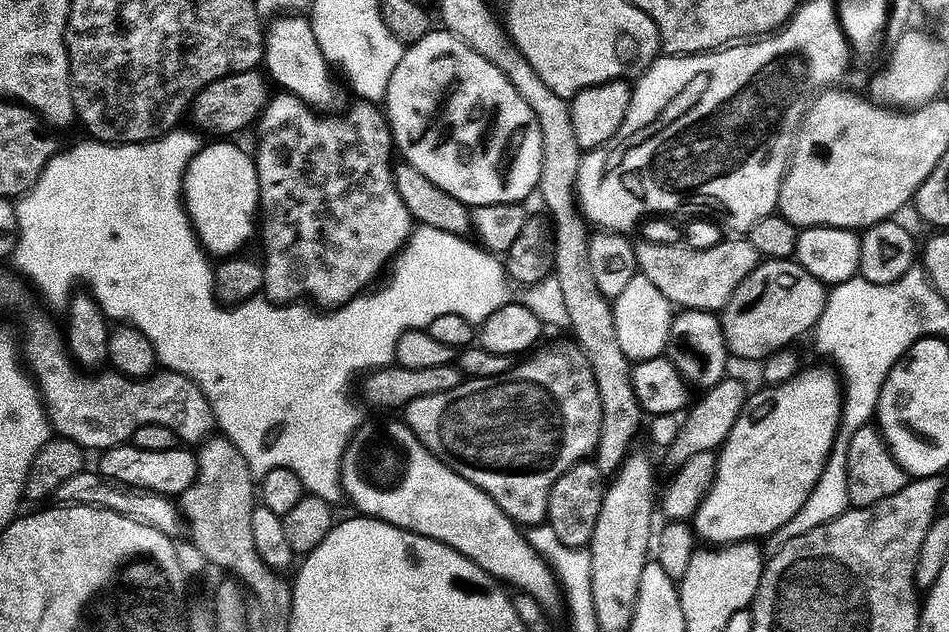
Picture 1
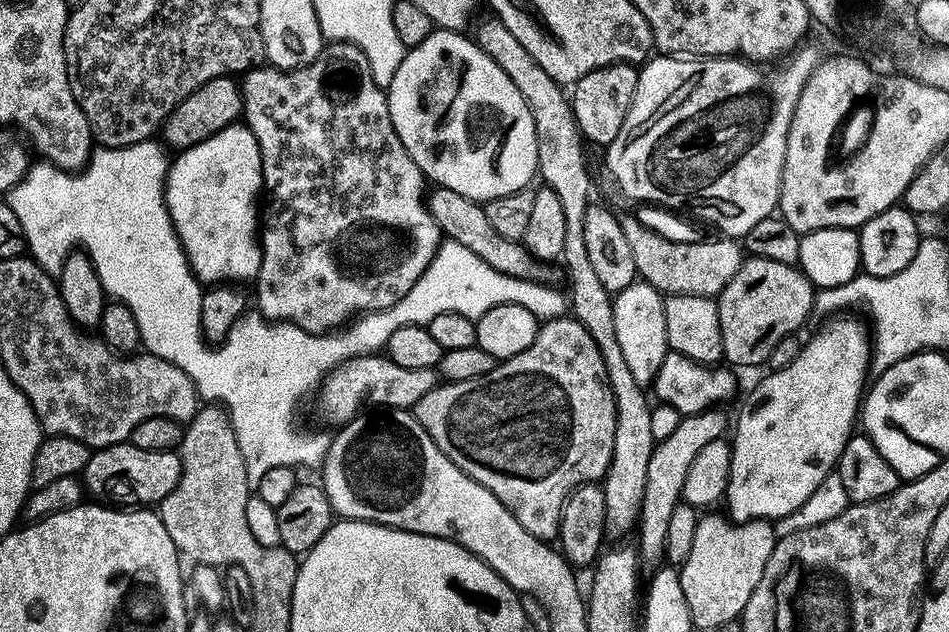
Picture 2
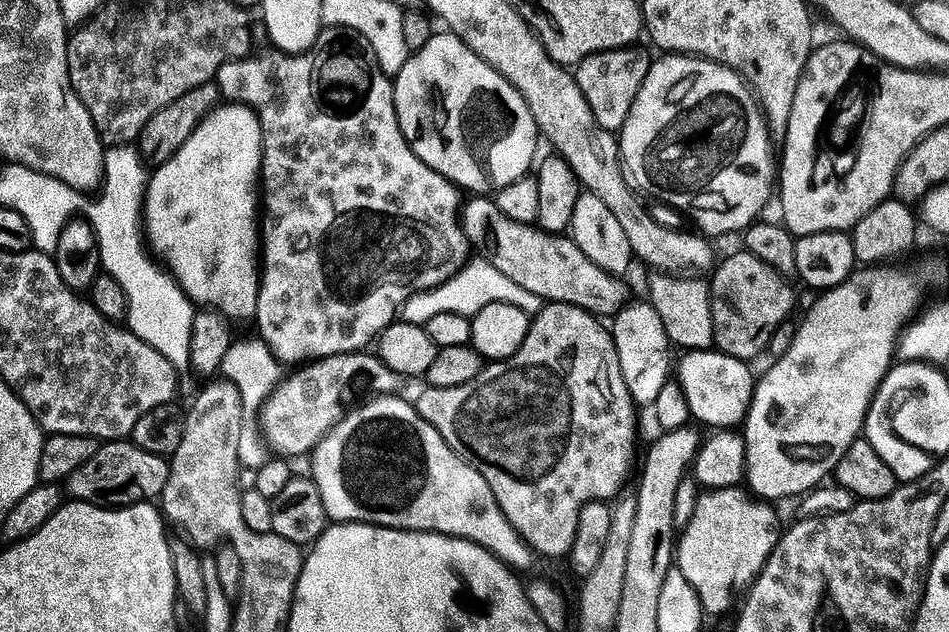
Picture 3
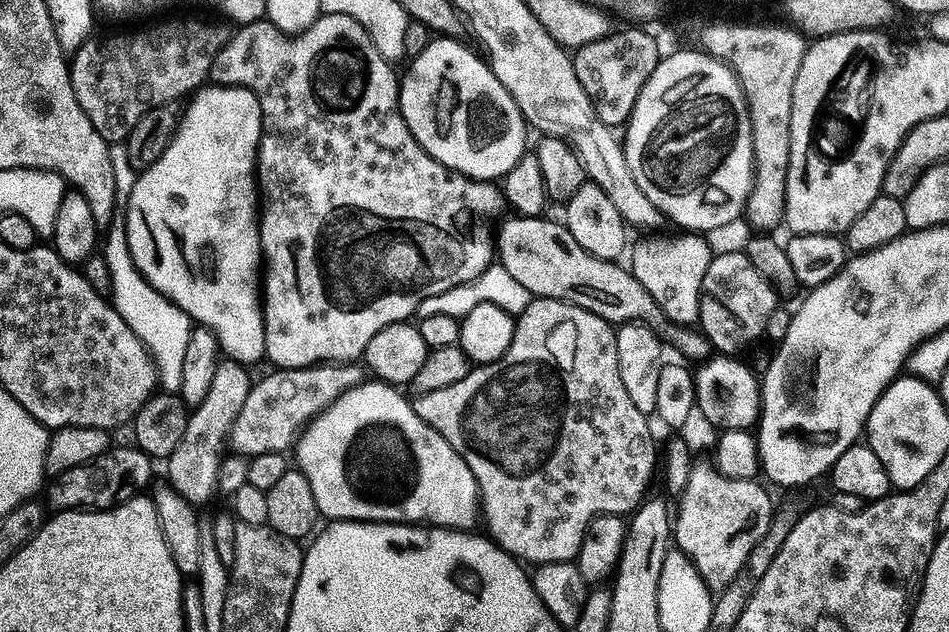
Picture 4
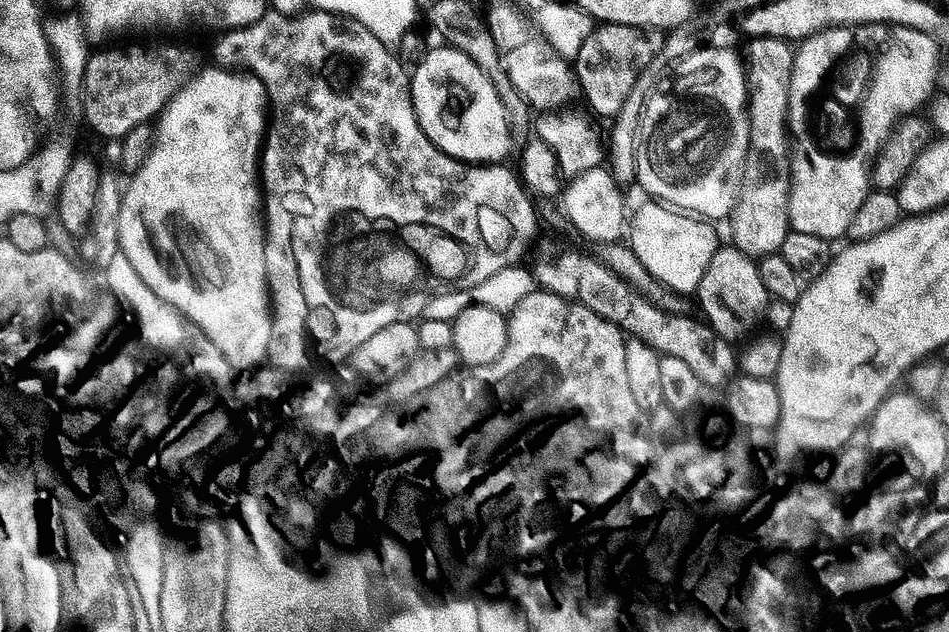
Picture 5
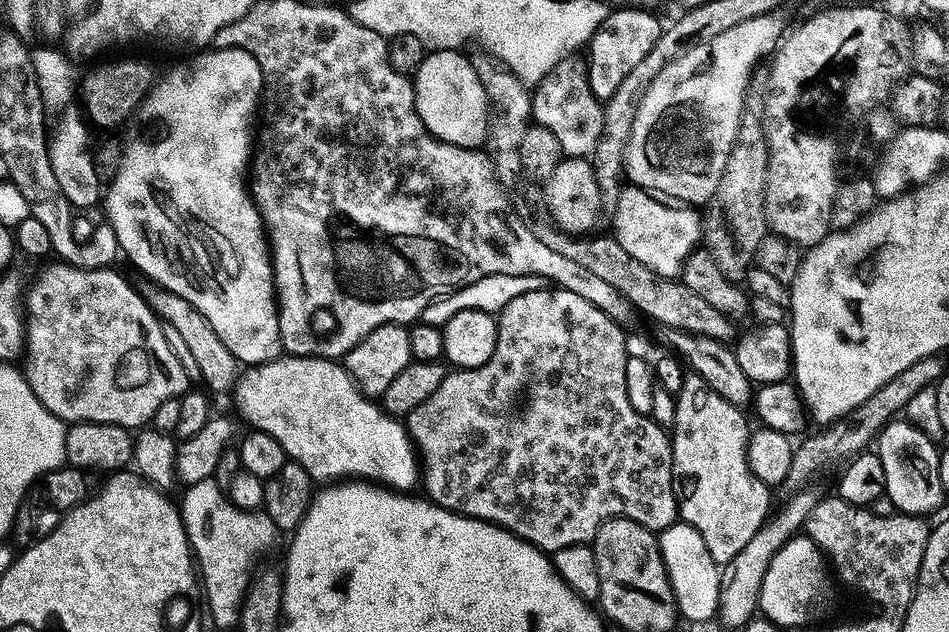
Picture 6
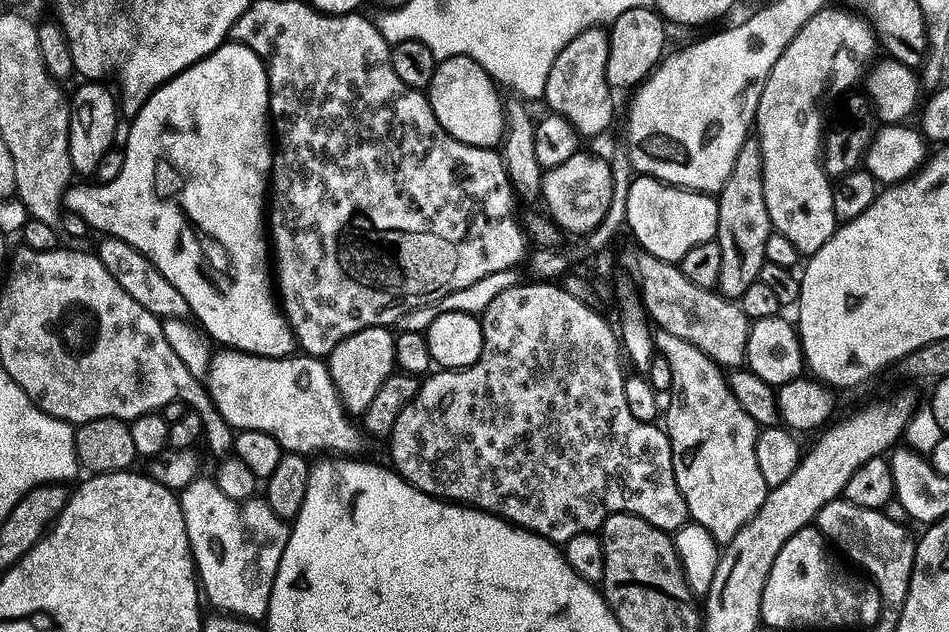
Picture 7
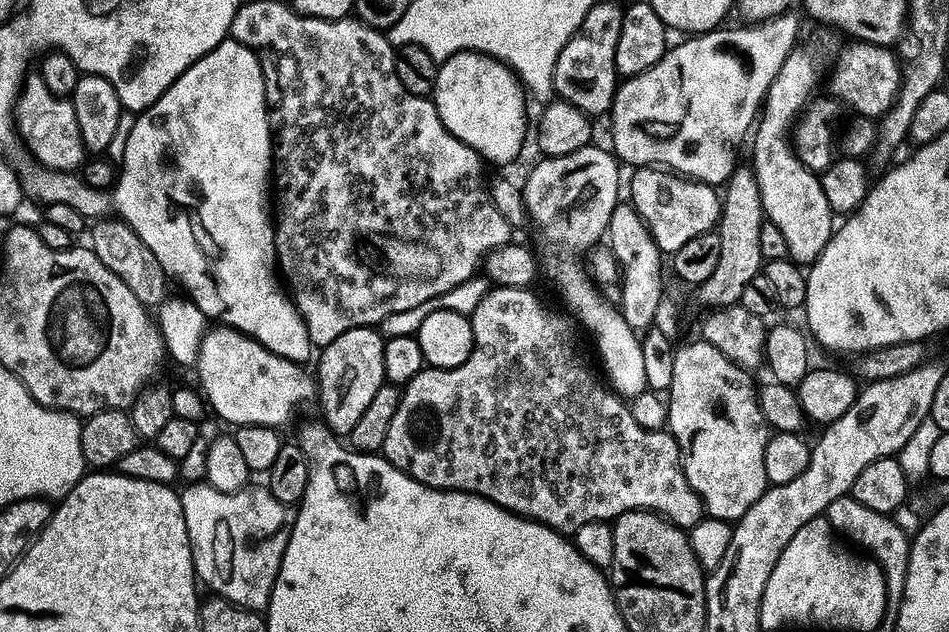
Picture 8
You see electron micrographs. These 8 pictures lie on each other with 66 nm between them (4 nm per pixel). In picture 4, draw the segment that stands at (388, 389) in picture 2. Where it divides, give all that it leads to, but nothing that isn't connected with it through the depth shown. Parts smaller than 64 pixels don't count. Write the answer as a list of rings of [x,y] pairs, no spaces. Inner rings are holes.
[[[327,364],[312,368],[277,369],[264,380],[258,380],[247,396],[238,421],[232,427],[229,447],[246,460],[268,453],[287,453],[299,434],[328,408],[337,405],[350,389],[368,378],[363,365]]]

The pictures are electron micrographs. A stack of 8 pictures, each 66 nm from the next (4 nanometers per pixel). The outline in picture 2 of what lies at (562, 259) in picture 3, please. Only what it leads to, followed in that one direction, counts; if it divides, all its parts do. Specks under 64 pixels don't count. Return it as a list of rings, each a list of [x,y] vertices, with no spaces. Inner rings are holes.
[[[442,187],[435,189],[436,193],[427,197],[428,212],[434,218],[434,222],[440,228],[441,233],[451,243],[461,244],[471,253],[477,254],[488,266],[519,280],[534,280],[537,282],[545,279],[541,265],[534,260],[526,247],[516,243],[510,238],[502,238],[490,226],[490,218],[486,218],[483,207],[477,201],[462,198],[462,194],[454,194],[454,190],[446,190]]]

